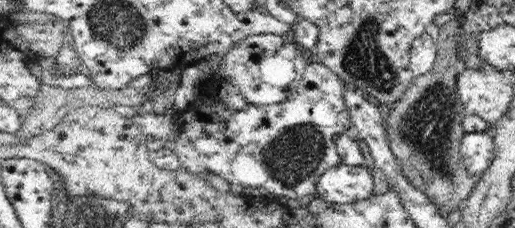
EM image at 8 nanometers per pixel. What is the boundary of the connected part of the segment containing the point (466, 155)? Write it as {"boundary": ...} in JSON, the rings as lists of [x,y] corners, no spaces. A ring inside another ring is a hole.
{"boundary":[[[466,133],[461,140],[460,156],[463,173],[481,177],[495,159],[493,137],[489,133]]]}

